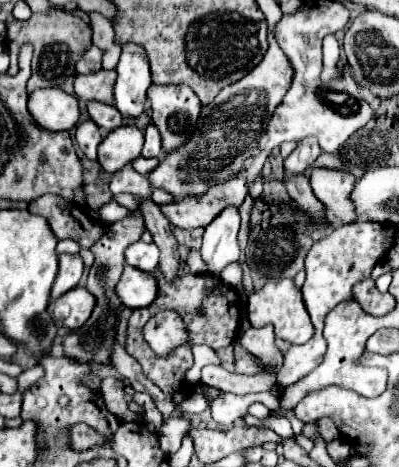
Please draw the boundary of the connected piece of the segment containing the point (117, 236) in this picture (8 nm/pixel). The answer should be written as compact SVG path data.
M133 210L127 218L115 222L109 226L107 236L95 244L93 254L95 254L95 264L91 266L91 272L87 276L87 290L95 296L95 310L91 318L77 330L69 332L63 336L63 354L69 360L75 360L79 364L99 364L99 366L111 366L111 352L113 352L113 342L117 338L117 324L119 324L119 312L123 310L123 302L115 292L115 286L119 282L119 276L125 266L125 250L133 242L141 240L141 234L145 230L145 220L141 210Z

